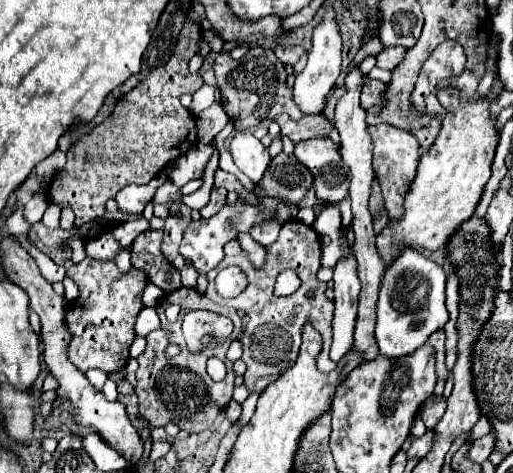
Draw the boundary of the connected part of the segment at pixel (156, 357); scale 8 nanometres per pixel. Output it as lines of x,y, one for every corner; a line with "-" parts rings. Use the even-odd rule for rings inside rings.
181,287
181,289
173,291
173,293
169,293
169,297
163,295
163,299
157,303
155,309
157,309
159,319
161,319
161,329
151,331
151,333
145,337
145,339
147,339
147,347
145,347
145,351
137,357
139,369
137,369
137,385
135,385
135,393
137,393
137,397
139,397
139,415
141,415
143,421
147,421
147,423
151,425
149,431
151,431
153,427
163,427
163,425
167,425
167,423
171,421
171,423
175,423
179,429
185,429
185,431
189,431
189,433
201,433
201,431
205,431
205,429
209,429
209,427
213,425
213,421
217,419
221,407
223,407
225,403
229,403
229,401
231,401
231,395
233,395
233,381
235,381
233,363
225,357
225,353
227,353
227,349
229,349
229,343
231,343
231,337
229,337
223,345
217,345
217,347
213,347
213,349
205,349
205,351
199,353
199,355
191,355
191,353
187,351
187,347
185,347
183,337
181,337
181,319
183,319
185,313
179,313
179,319
177,319
175,323
169,323
169,321
165,319
165,307
167,307
169,303
175,301
175,295
177,295
177,303
193,303
191,309
207,309
207,311
215,311
215,313
219,313
219,315
227,315
227,317
233,321
233,333
231,333
231,335
239,335
239,331
241,331
241,317
237,315
235,309
221,307
221,305
213,303
211,299
207,299
205,295
197,293
195,289
185,289
185,287
-
165,331
173,331
173,337
167,339
167,337
165,337
-
169,343
177,343
177,345
181,347
181,353
175,355
175,357
167,357
163,345
169,345
-
209,357
219,357
219,359
227,365
227,375
225,375
225,379
219,381
219,383
213,383
213,381
209,379
207,371
205,371
205,365
207,365
207,359
209,359

